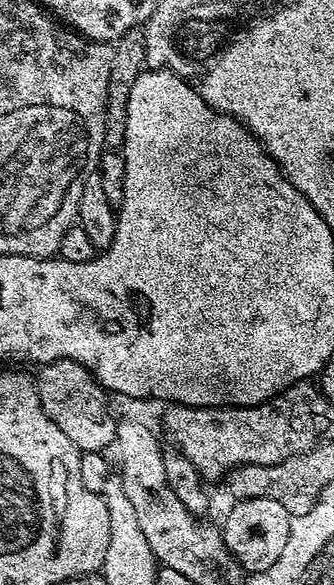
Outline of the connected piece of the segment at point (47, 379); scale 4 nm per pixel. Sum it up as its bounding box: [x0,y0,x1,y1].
[35,359,118,453]

